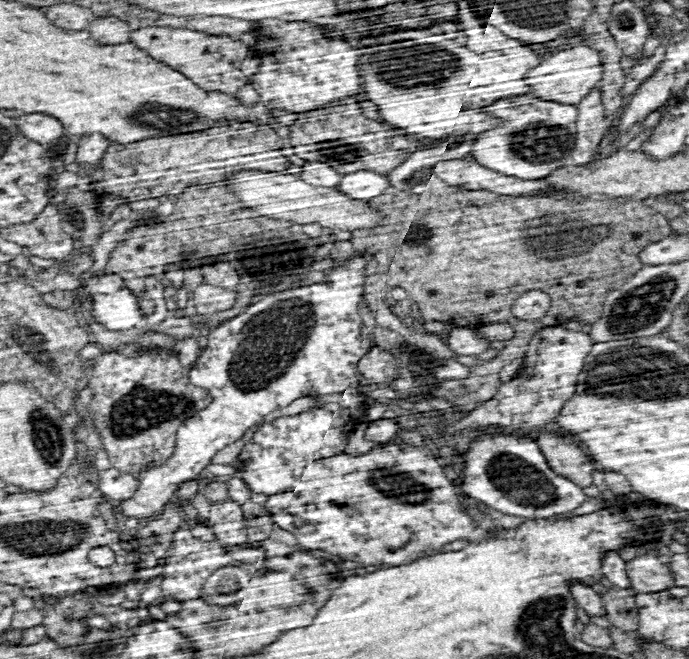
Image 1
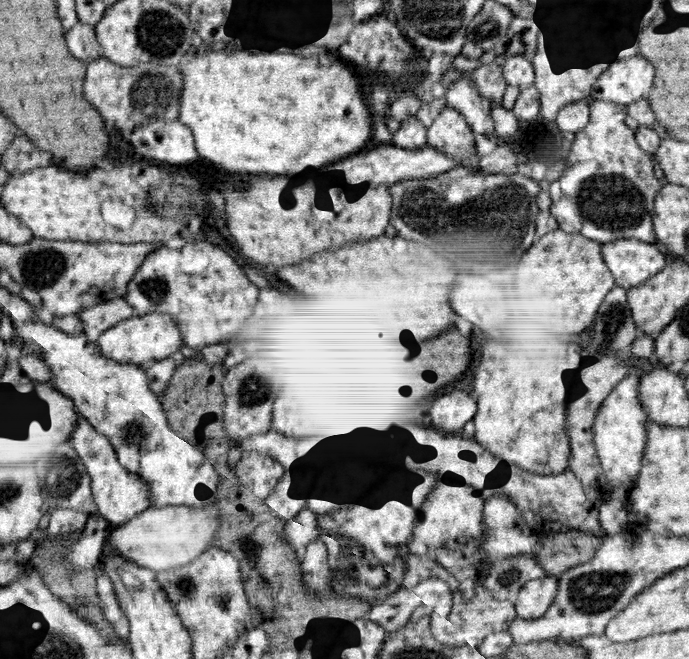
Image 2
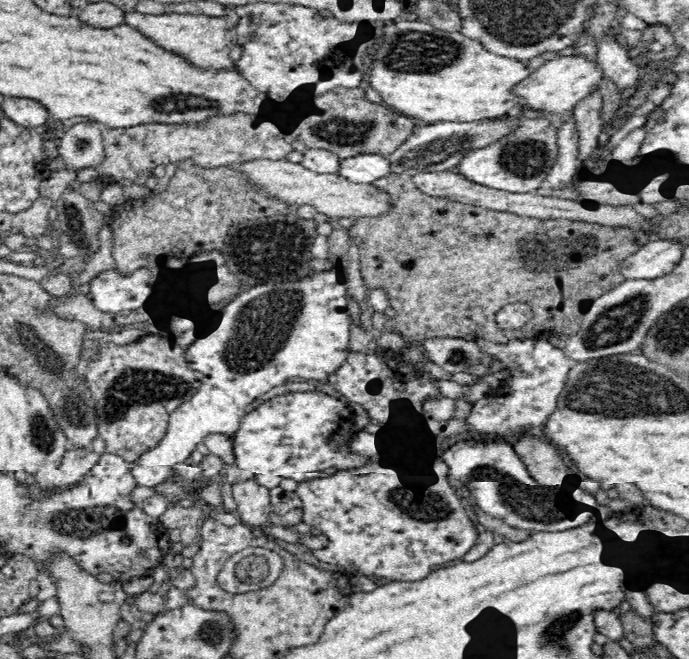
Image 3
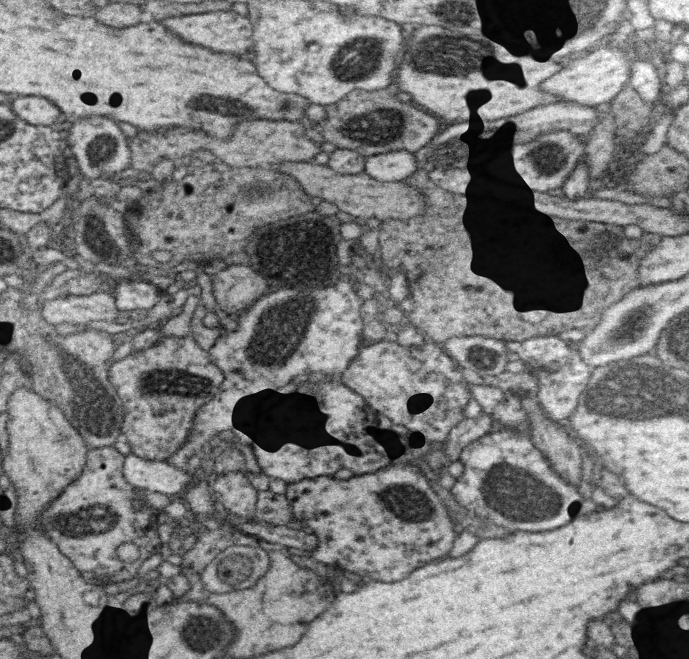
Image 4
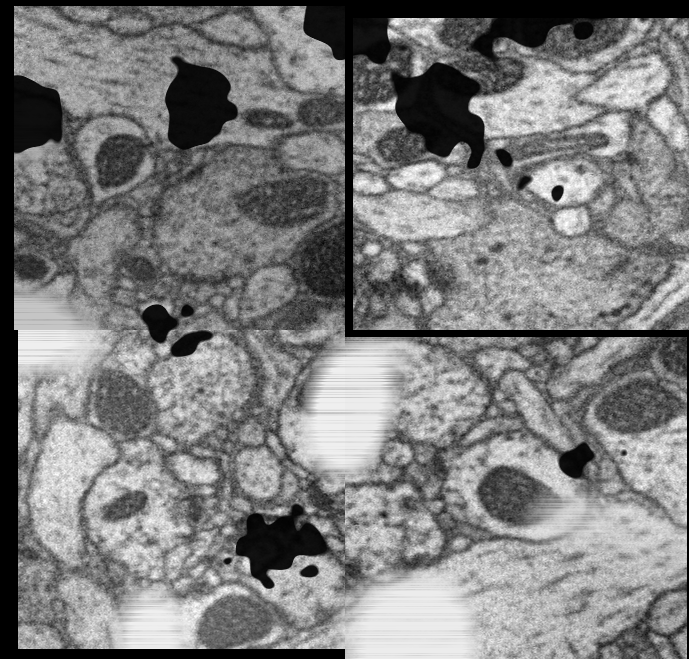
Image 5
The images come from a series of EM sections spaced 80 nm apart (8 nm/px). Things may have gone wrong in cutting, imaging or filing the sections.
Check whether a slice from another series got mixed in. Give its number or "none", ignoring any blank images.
2

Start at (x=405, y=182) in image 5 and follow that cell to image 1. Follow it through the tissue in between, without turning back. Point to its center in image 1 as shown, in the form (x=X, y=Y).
(x=365, y=185)

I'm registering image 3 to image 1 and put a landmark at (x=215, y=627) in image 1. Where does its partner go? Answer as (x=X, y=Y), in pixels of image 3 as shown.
(x=238, y=612)

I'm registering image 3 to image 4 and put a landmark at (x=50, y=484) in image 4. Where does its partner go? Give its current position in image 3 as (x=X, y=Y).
(x=67, y=484)

